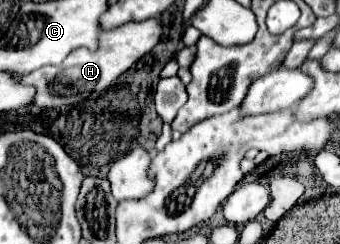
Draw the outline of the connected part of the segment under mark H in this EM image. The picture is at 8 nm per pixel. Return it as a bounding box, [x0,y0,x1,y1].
[21,19,163,107]

